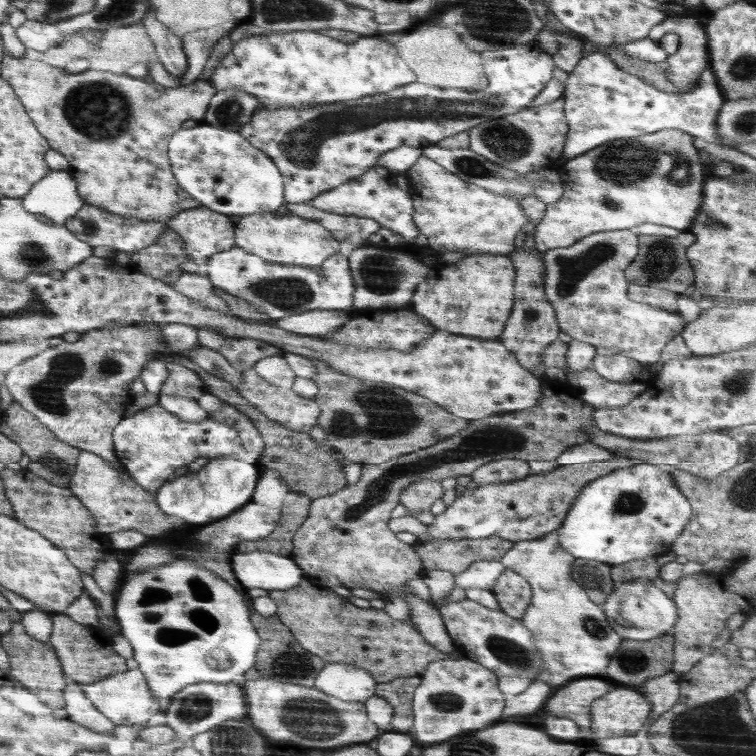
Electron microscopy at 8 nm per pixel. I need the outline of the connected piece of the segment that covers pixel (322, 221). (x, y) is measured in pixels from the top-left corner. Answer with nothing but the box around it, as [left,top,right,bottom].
[284,203,381,249]

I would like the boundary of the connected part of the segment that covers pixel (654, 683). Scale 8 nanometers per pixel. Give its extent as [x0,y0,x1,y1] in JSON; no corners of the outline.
[640,671,679,712]

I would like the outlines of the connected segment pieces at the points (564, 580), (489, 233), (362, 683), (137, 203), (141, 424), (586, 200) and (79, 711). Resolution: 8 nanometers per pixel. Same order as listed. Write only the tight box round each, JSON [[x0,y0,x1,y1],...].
[[499,529,622,686],[405,155,528,256],[314,663,376,703],[1,52,234,266],[114,405,242,493],[535,129,706,254],[63,681,115,734]]

